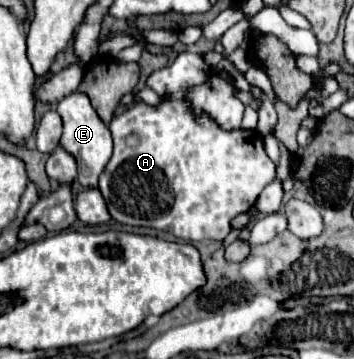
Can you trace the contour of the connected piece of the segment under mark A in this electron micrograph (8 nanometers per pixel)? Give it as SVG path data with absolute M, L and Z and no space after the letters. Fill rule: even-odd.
M183 52L167 68L155 70L147 76L145 86L161 96L159 108L137 102L131 110L115 116L109 130L113 136L113 156L99 176L99 190L107 202L111 216L129 226L147 226L171 232L177 238L197 242L203 238L223 240L231 232L231 218L249 212L261 190L273 182L275 164L263 150L263 138L257 130L225 132L207 116L195 118L189 104L183 100L185 88L197 86L209 78L211 68L199 54Z

